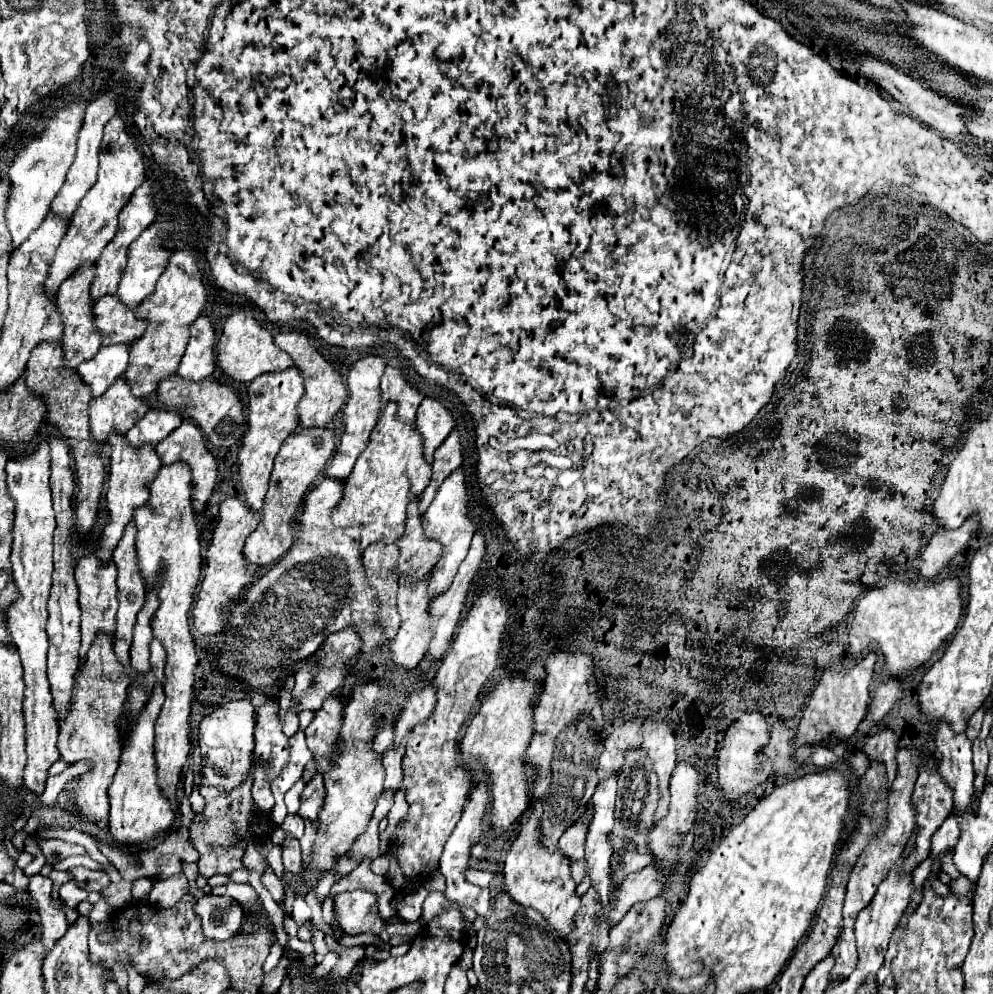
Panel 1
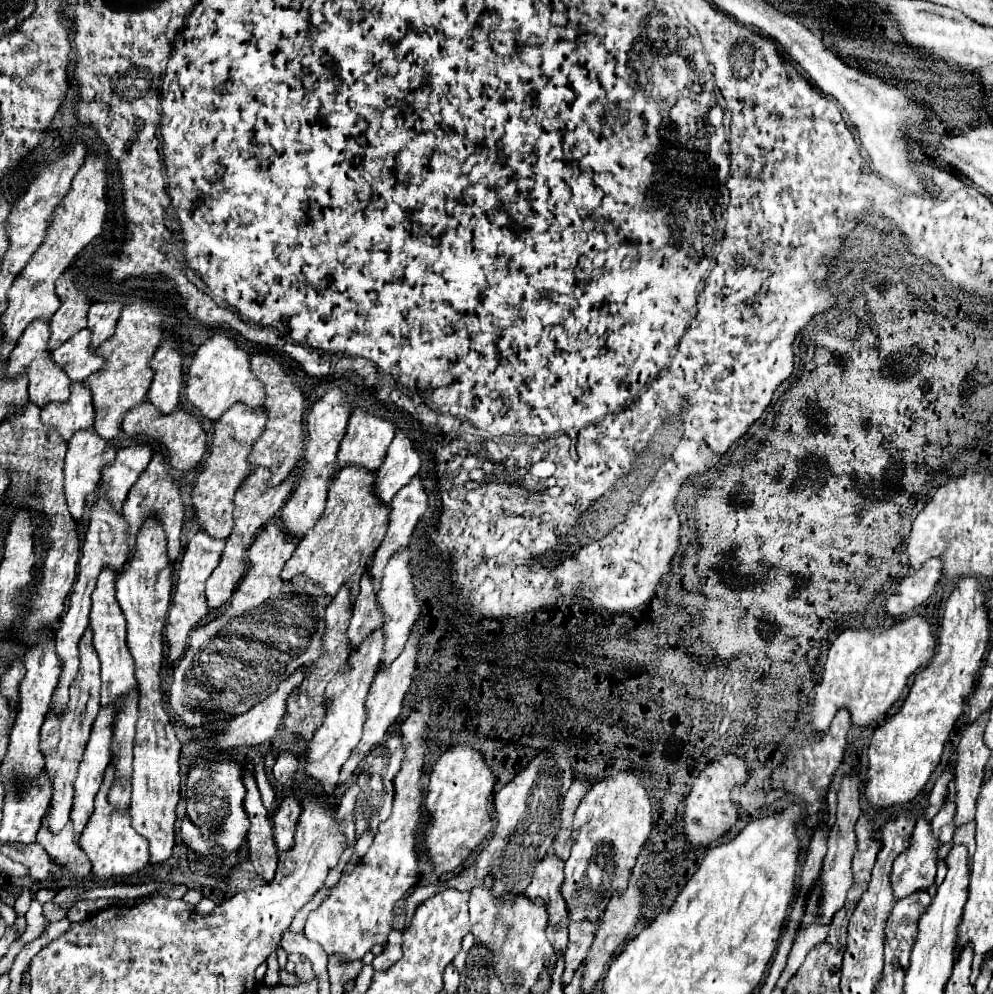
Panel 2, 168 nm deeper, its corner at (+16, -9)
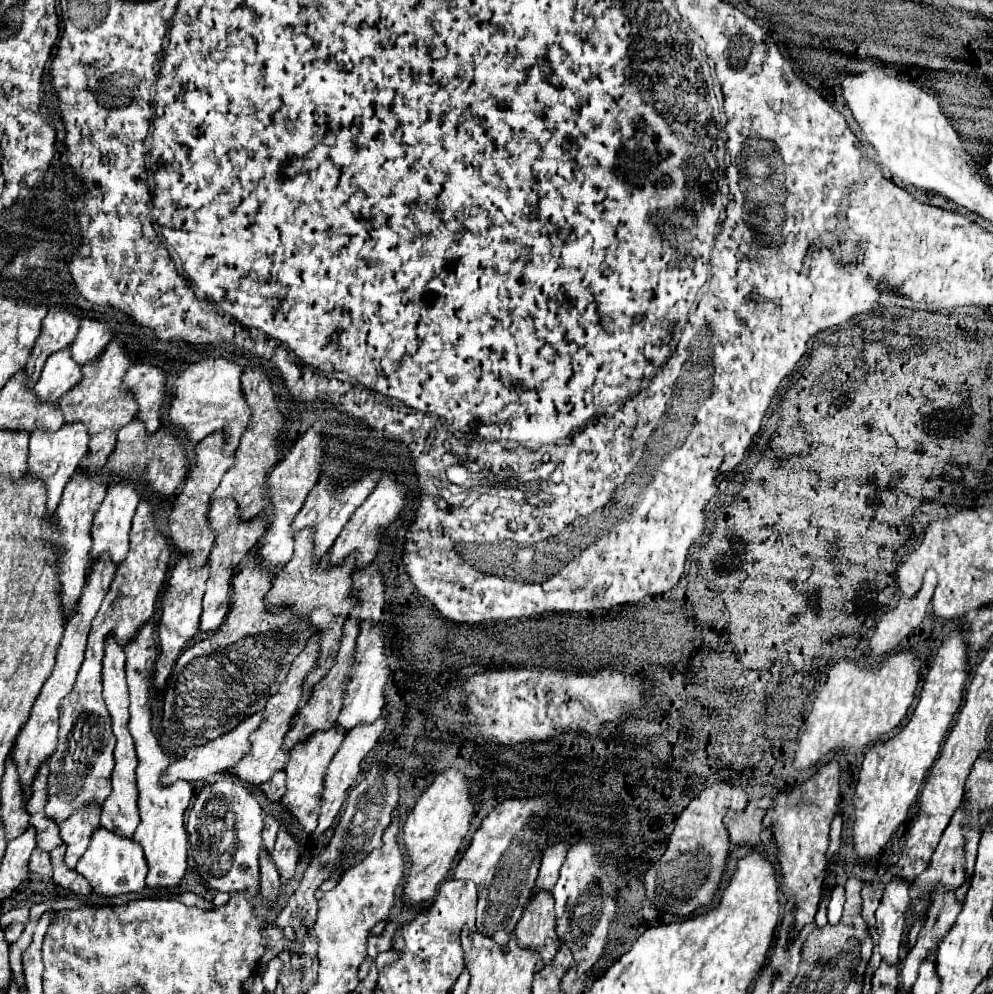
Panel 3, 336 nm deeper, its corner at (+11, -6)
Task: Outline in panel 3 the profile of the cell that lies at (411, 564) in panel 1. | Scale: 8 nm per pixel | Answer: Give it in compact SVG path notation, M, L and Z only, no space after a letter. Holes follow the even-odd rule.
M347 618L347 622L343 624L343 638L341 638L341 644L339 644L339 652L337 652L337 658L335 658L335 664L333 668L327 672L327 676L317 682L317 686L313 688L311 692L311 698L305 706L305 710L301 710L301 714L297 716L297 722L293 724L293 728L285 734L285 746L281 746L283 750L291 750L295 744L299 742L305 742L311 734L317 734L317 732L325 732L333 726L339 710L341 710L341 682L345 682L345 674L349 674L349 666L353 666L353 646L355 646L355 638L359 634L359 626L357 626L357 620L355 618Z

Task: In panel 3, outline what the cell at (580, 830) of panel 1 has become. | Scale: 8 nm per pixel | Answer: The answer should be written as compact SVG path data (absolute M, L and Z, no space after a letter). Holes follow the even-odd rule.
M553 896L531 898L529 906L523 910L523 918L517 924L517 946L537 950L541 954L541 964L549 964L557 954L557 936L555 936L555 910Z

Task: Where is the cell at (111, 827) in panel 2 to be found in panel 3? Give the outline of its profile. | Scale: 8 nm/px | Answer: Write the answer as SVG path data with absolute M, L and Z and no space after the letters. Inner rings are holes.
M101 828L95 830L89 850L81 856L75 870L81 876L85 876L85 880L91 884L95 894L105 898L133 894L145 888L147 866L145 866L145 856L141 854L141 848L129 838L117 838L117 834L109 834L109 830L101 830Z

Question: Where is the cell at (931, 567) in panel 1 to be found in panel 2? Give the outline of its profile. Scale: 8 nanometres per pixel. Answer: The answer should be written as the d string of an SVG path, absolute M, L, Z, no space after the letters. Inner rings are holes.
M928 559L918 571L906 575L900 581L898 591L886 601L886 611L894 617L910 613L914 607L918 607L932 595L940 577L942 577L942 559Z

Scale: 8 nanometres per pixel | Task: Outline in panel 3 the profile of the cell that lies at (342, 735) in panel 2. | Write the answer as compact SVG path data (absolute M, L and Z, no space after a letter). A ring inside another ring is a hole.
M331 726L331 730L327 730L327 732L313 734L307 742L301 742L291 750L289 760L283 768L287 774L287 780L285 780L285 794L281 798L281 804L291 814L291 818L301 826L303 840L307 840L313 834L313 830L317 828L323 776L325 776L325 770L327 770L333 754L337 752L337 746L341 746L343 738L345 738L345 734L341 734L341 730L337 730L337 726Z

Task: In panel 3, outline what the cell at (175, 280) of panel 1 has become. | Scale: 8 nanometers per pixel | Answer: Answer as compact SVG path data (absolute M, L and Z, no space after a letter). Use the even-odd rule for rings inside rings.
M113 340L105 348L97 366L95 364L83 366L81 368L81 372L83 372L81 382L77 386L73 386L73 390L65 392L57 402L59 410L63 412L65 424L81 422L87 426L89 454L93 456L91 458L93 464L87 468L87 474L95 474L101 470L101 466L105 466L107 458L115 450L117 432L135 418L133 410L137 410L137 406L133 406L133 398L129 398L129 394L121 394L121 374L125 374L129 364L131 364L129 354L125 352L125 348L117 340Z

